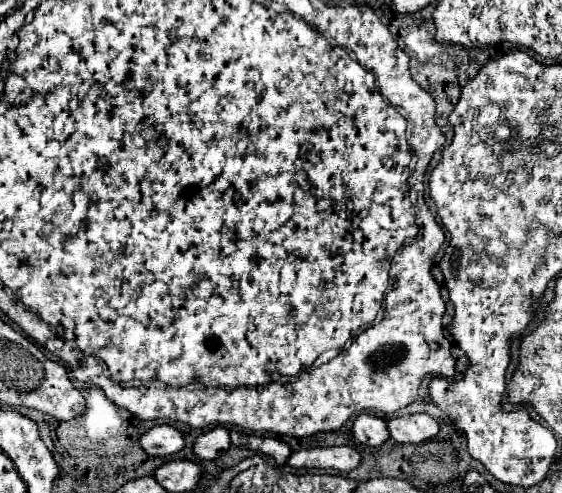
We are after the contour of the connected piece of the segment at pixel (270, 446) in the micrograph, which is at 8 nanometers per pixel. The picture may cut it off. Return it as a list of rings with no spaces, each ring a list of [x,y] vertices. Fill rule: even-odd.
[[[272,437],[256,439],[254,445],[252,445],[252,449],[260,451],[260,453],[264,453],[268,457],[272,457],[278,465],[284,465],[286,459],[288,459],[288,455],[290,455],[290,447],[286,443],[282,443],[282,441],[278,441],[278,439],[272,439]]]

